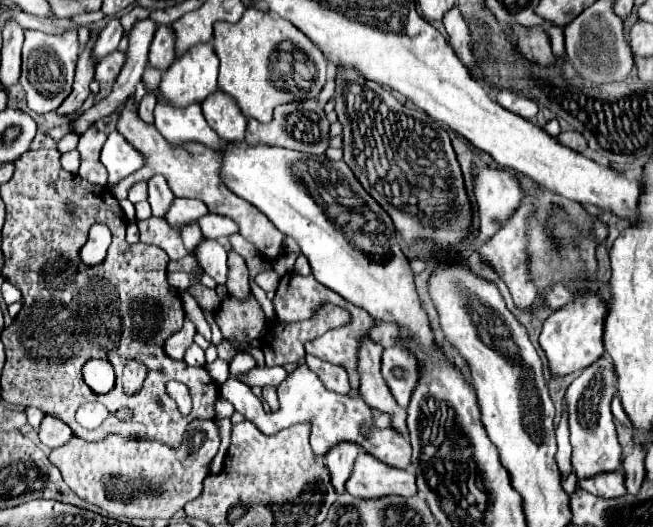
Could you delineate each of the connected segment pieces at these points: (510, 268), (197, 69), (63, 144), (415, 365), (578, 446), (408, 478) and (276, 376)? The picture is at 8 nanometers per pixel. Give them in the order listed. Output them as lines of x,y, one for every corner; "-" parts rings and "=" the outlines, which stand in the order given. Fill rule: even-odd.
525,201
525,203
517,209
517,213
513,215
513,219
511,219
491,241
487,241
487,243
483,245
483,249
479,249
479,251
481,251
481,261
483,261
485,265
489,265
489,267
499,275
499,279
505,281
505,285
507,285
509,291
511,291
511,297
513,297
515,307
521,309
521,311
527,309
527,307
533,303
535,295
537,295
537,285
535,285
533,279
531,279
529,255
527,255
527,219
529,219
529,215
531,215
533,211
535,211
535,207
533,207
529,201
=
197,43
187,49
181,57
173,61
173,65
163,73
161,79
161,95
175,107
187,107
191,103
201,103
209,93
217,89
217,73
219,59
211,43
=
69,133
69,135
61,137
61,139
57,141
57,149
59,149
61,153
65,153
65,151
71,151
71,149
75,149
75,147
77,147
79,137
79,135
73,135
73,133
=
389,347
383,351
383,377
401,407
409,405
409,395
419,377
419,361
403,347
=
601,357
589,365
567,389
569,405
569,429
571,429
571,447
573,447
573,469
579,479
595,477
597,473
609,473
621,469
621,447
617,443
617,433
611,415
611,397
615,393
615,369
607,357
-
603,359
603,365
601,365
=
359,453
355,459
355,469
351,479
347,481
347,493
361,499
401,495
409,497
417,493
415,475
405,469
393,469
383,465
369,453
=
267,365
253,367
251,371
241,373
241,375
229,373
229,379
239,379
247,387
265,387
265,385
277,387
285,377
287,377
287,371
283,367
267,367

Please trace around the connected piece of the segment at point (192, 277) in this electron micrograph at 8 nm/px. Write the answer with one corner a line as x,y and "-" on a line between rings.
169,273
167,275
167,281
171,287
175,287
179,293
189,289
193,283
197,283
201,279
201,275
197,273

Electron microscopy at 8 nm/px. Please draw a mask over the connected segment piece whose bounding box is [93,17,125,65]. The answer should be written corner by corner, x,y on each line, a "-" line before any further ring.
111,17
109,23
105,25
105,29
99,33
99,41
95,43
93,49
95,65
105,57
109,55
111,51
117,49
117,45
121,41
121,37
125,35
125,29
121,27
119,19
117,17

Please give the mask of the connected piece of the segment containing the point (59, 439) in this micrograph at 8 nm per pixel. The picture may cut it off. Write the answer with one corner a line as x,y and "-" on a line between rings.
45,415
43,421
41,421
41,427
39,427
39,441
49,447
49,449
55,449
55,447
61,447
65,445
65,441
69,441
73,437
71,429
57,417
49,417

